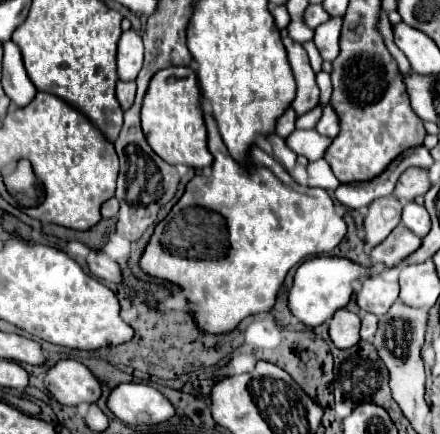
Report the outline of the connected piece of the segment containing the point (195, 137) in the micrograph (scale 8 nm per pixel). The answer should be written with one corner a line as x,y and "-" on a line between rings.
171,66
159,70
149,84
141,108
141,126
149,146
169,164
187,164
191,168
211,166
213,156
207,148
207,128
201,110
201,90
197,76
189,66

